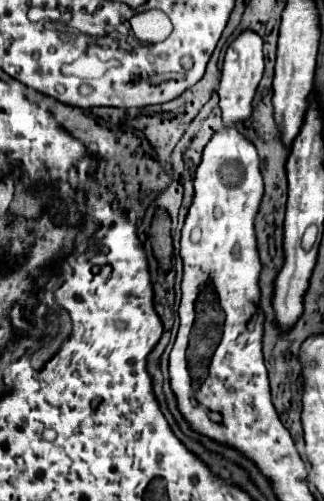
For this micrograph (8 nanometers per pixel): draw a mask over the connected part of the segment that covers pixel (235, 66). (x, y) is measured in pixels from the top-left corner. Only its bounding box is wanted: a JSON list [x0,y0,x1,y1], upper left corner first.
[218,29,264,125]

